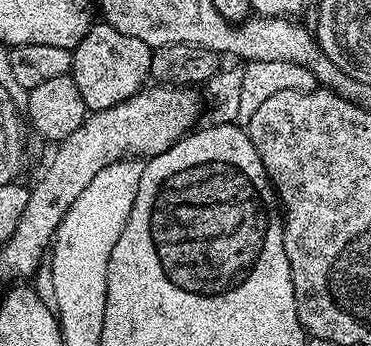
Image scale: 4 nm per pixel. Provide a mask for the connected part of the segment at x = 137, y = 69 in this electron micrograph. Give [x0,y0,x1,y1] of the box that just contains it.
[71,21,154,112]

